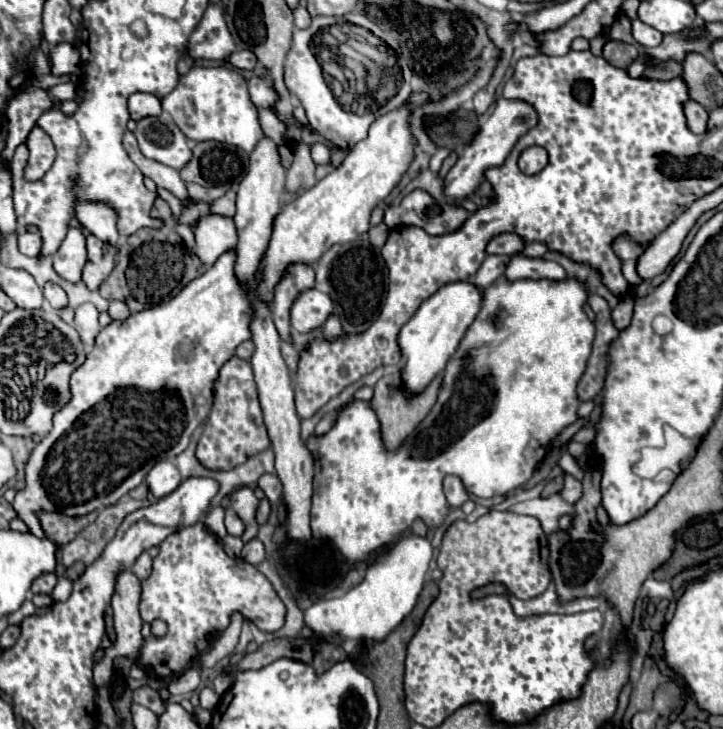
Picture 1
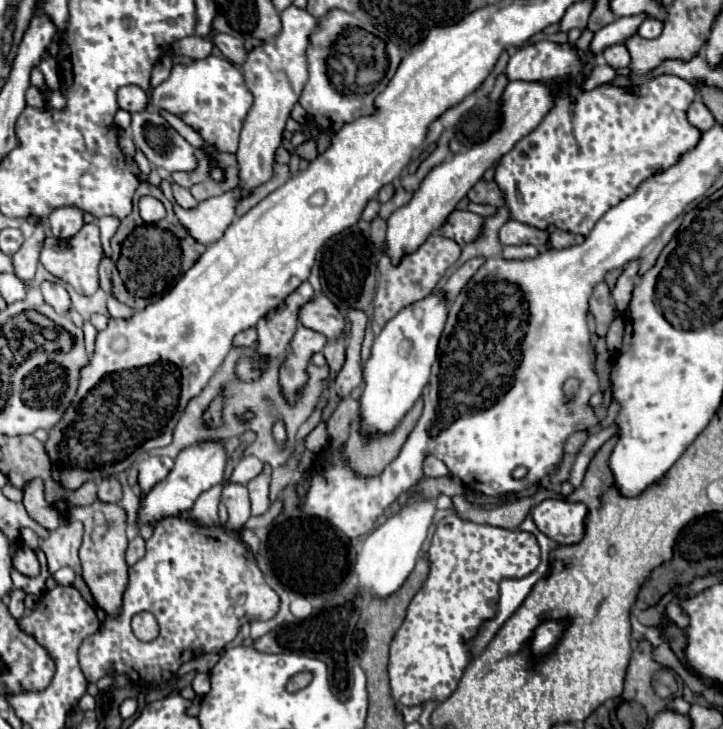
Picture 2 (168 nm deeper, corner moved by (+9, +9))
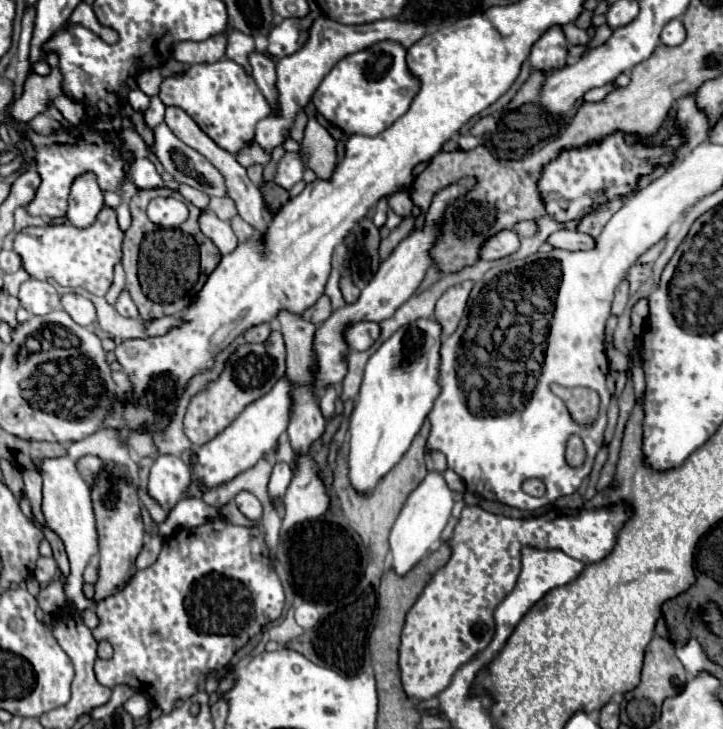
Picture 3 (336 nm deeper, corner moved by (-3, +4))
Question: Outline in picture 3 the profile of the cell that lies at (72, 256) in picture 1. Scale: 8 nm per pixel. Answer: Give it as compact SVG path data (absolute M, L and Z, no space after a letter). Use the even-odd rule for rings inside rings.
M84 172L78 178L74 178L70 186L70 208L68 208L68 220L78 226L86 228L94 224L100 208L104 206L102 190L96 182L96 176L92 172Z

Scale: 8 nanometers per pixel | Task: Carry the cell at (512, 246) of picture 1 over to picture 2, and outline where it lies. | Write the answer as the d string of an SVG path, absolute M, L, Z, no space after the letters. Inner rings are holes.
M506 221L498 233L498 239L502 245L522 245L532 243L536 247L542 247L548 239L546 231L540 231L536 227L518 223L518 221Z

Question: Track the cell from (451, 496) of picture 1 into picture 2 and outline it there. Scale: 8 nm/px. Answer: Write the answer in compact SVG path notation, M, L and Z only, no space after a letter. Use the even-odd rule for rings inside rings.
M430 455L424 461L424 473L426 473L426 477L446 477L450 471L448 471L448 467L440 459Z

